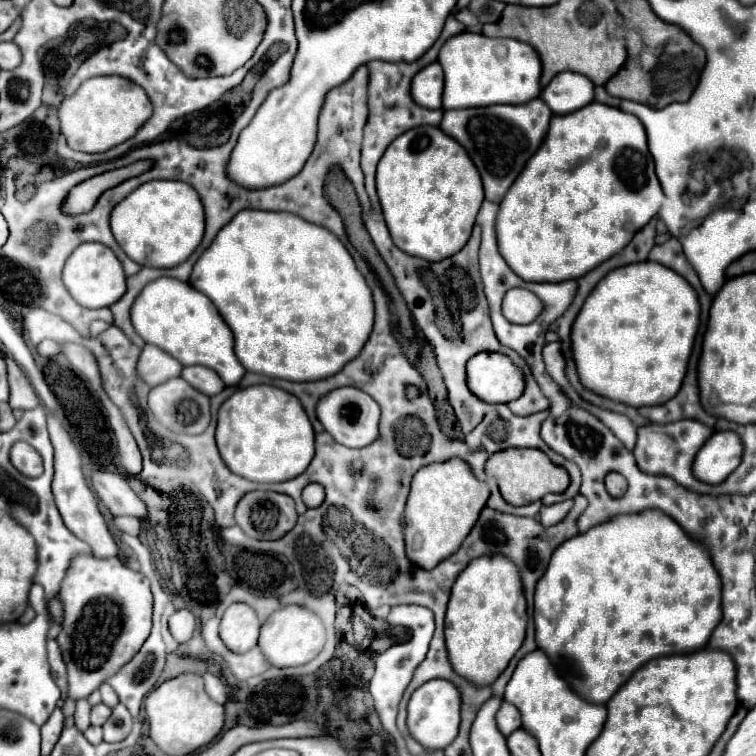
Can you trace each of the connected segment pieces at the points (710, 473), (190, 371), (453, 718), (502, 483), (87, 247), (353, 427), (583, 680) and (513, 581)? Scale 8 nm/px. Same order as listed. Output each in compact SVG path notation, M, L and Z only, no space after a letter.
M715 432L697 452L693 476L707 484L721 484L741 460L741 444L735 432Z
M203 366L183 368L181 378L187 380L195 390L203 392L205 396L215 396L225 388L225 384L223 384L223 380L219 380L217 372L213 372L211 368L203 368Z
M429 680L421 688L417 688L407 706L407 728L409 734L429 752L445 750L457 736L459 730L459 708L461 698L457 688L445 680Z
M511 448L491 454L485 464L485 472L497 480L503 500L511 506L525 506L537 502L551 492L561 494L569 486L569 474L563 468L555 466L543 452L535 448Z
M87 242L75 248L63 268L63 284L77 304L85 308L105 308L115 304L125 294L125 274L115 254L97 242Z
M335 388L321 396L317 402L317 418L333 440L347 448L367 446L379 436L379 404L359 388Z
M641 512L639 516L617 516L615 520L611 520L611 524L599 524L599 528L591 528L591 532L579 534L579 536L563 542L553 552L551 562L535 590L535 612L533 612L535 642L537 642L539 650L543 650L543 652L547 652L547 656L551 656L551 662L555 666L559 666L559 670L567 678L569 686L581 698L585 698L587 702L593 702L593 704L607 704L607 700L617 692L617 688L621 684L625 684L631 678L631 674L645 662L659 658L659 656L667 656L667 654L689 654L689 652L705 648L711 638L711 632L715 630L715 626L721 620L719 600L721 600L719 574L715 572L715 568L711 564L707 548L693 542L679 528L679 524L675 524L669 516L663 516L663 512Z
M481 556L463 570L449 598L445 646L451 668L477 688L491 686L521 648L527 628L527 604L519 572L503 556Z

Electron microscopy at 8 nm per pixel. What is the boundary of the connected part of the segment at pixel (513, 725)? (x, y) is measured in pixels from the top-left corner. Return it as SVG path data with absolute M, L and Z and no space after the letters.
M507 702L501 704L495 720L497 720L497 728L499 728L499 732L501 732L503 736L509 736L509 734L515 732L517 728L521 728L521 720L519 720L517 708L511 706L511 704L507 704Z

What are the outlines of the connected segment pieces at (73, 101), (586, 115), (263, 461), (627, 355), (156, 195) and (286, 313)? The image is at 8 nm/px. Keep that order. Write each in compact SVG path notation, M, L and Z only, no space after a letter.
M97 76L97 78L85 80L71 96L67 96L59 104L57 114L59 114L61 134L67 138L67 144L73 150L79 150L79 152L105 152L105 150L113 148L115 144L119 144L123 140L129 140L137 132L137 128L141 128L147 122L147 116L151 116L151 102L149 102L147 94L127 78Z
M591 102L571 114L551 116L539 150L527 160L523 172L499 204L495 220L497 246L507 266L523 280L575 280L619 252L659 212L663 200L665 194L655 178L643 124L619 108Z
M257 384L237 390L217 414L217 448L231 472L251 482L285 482L299 476L315 454L315 432L293 394Z
M655 262L627 264L603 276L571 328L571 352L581 384L625 406L659 406L679 392L699 328L695 290L671 268Z
M153 180L141 184L111 210L109 226L117 244L133 262L149 268L173 268L185 262L199 246L205 216L199 196L189 184L175 180Z
M239 212L195 262L189 284L217 306L235 336L235 354L247 372L291 382L333 376L359 354L373 328L371 288L347 248L329 230L287 212Z

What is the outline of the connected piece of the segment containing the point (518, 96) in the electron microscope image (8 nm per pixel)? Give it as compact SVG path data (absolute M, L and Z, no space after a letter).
M461 32L441 46L437 62L445 72L443 110L487 104L523 104L541 92L541 64L537 52L529 44L513 38L487 38L483 34Z

